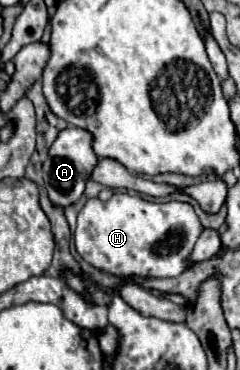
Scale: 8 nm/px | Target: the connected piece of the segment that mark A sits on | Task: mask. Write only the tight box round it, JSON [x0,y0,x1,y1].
[44,127,98,209]

